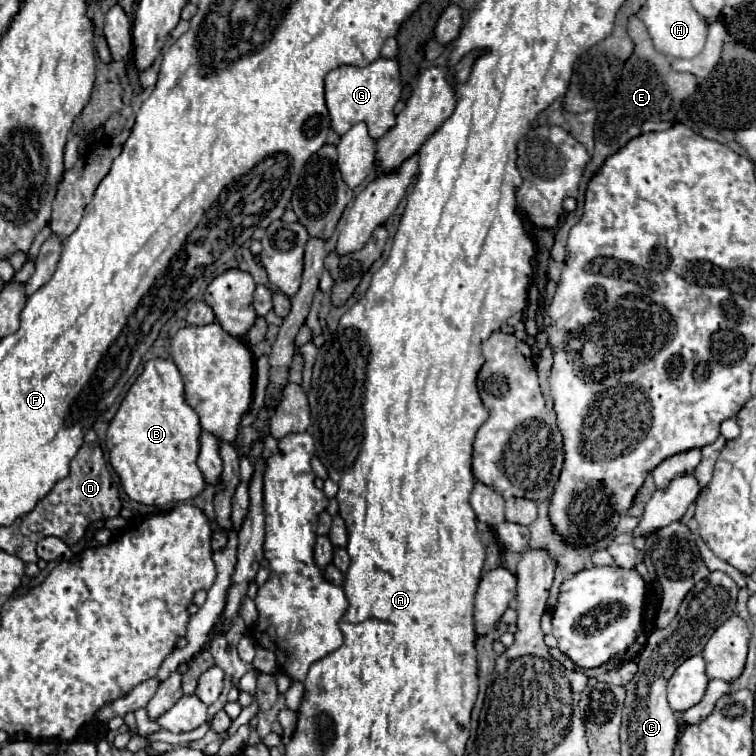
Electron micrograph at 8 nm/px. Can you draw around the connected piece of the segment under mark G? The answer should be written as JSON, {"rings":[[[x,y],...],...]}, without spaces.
{"rings":[[[380,57],[366,67],[340,65],[326,75],[326,105],[332,117],[332,129],[344,135],[354,123],[364,121],[370,129],[372,139],[380,139],[394,123],[394,105],[400,99],[400,71],[398,61],[390,57]]]}

